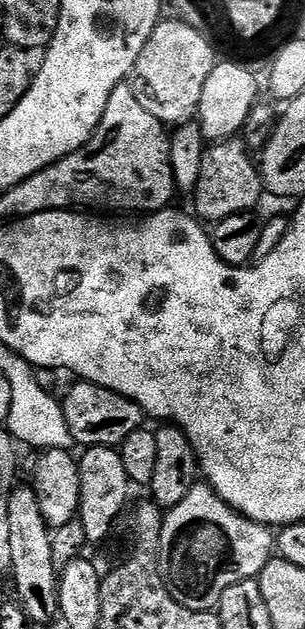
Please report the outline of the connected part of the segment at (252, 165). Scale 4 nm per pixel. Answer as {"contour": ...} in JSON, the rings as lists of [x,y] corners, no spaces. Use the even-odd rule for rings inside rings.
{"contour":[[[237,137],[214,142],[206,150],[203,171],[199,173],[199,185],[191,193],[191,199],[197,206],[196,214],[206,224],[216,225],[227,217],[256,208],[256,203],[263,196],[263,184],[258,164],[254,156],[252,159],[249,155],[252,155],[250,148]]]}

